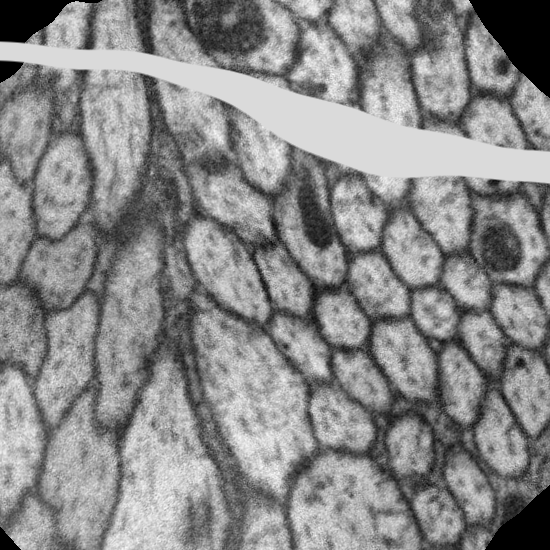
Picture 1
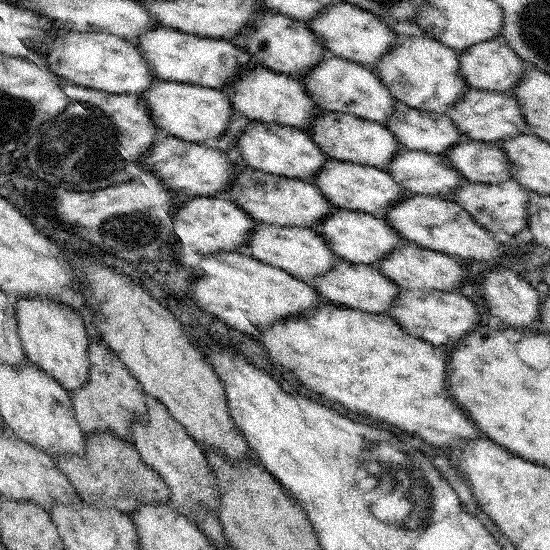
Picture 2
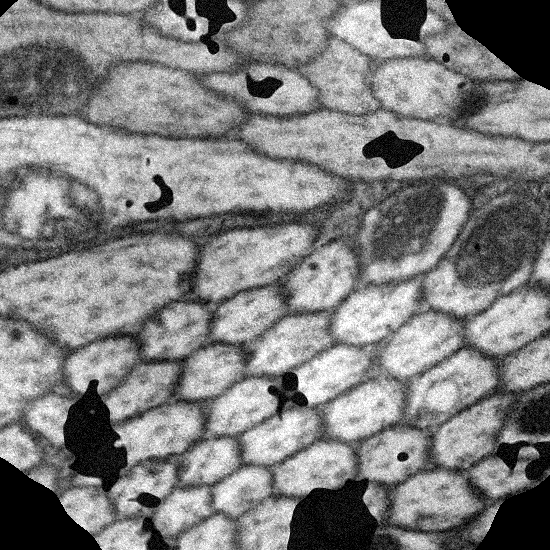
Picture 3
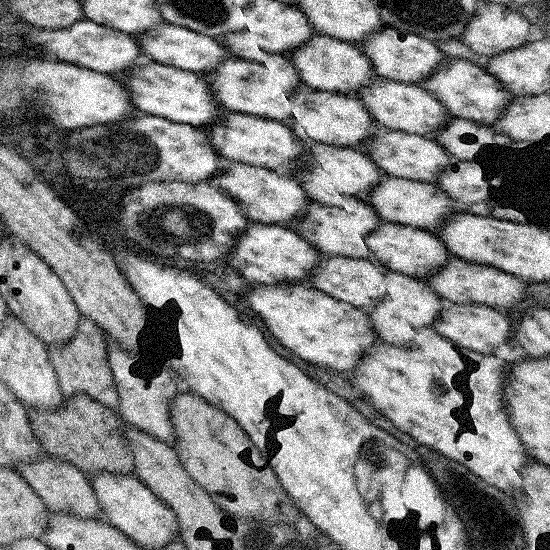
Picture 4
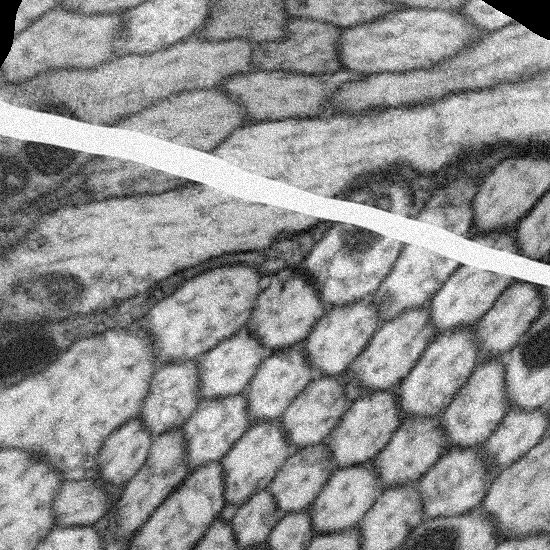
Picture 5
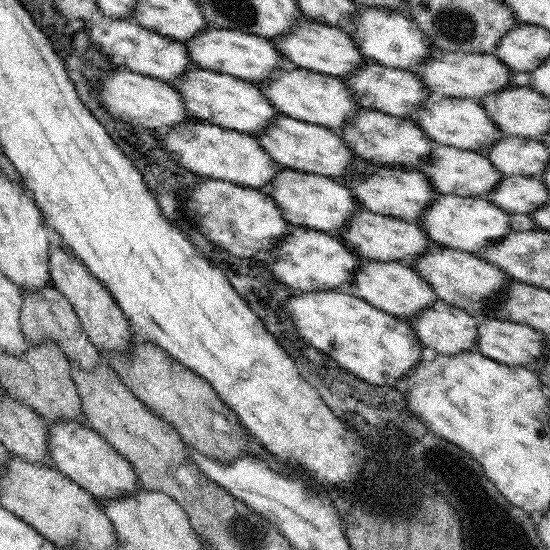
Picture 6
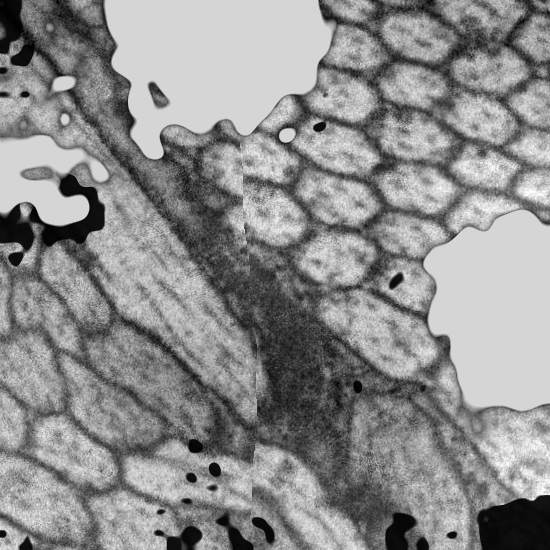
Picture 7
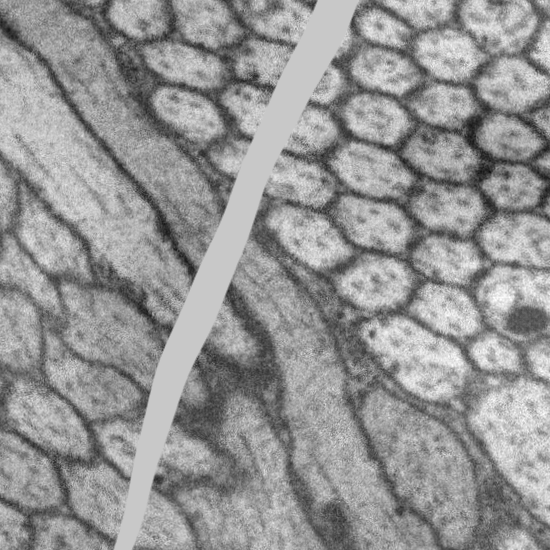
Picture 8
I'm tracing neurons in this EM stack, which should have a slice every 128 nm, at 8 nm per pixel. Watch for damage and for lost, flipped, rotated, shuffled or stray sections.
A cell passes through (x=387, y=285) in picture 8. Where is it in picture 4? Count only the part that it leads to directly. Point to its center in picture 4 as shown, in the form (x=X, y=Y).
(x=268, y=254)

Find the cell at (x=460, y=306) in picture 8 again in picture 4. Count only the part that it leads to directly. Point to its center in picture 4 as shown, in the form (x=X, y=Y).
(x=359, y=282)

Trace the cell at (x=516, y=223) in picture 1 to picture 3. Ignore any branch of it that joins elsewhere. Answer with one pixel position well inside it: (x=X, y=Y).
(x=278, y=530)

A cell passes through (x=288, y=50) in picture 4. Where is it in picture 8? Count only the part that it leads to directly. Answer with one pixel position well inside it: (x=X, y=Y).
(x=373, y=68)

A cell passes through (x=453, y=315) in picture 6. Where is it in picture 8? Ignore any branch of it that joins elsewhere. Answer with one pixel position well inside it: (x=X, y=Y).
(x=493, y=354)

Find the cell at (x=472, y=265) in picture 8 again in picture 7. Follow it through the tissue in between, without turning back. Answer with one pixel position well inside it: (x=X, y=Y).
(x=399, y=234)

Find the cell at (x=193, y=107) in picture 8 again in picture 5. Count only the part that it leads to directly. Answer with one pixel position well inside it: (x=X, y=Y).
(x=508, y=191)

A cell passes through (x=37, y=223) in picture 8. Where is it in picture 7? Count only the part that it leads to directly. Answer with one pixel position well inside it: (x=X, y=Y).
(x=69, y=279)

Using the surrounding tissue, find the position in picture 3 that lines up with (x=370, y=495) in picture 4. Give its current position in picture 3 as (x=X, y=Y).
(x=63, y=184)

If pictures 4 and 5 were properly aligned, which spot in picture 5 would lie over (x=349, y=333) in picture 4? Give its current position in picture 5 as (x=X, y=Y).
(x=199, y=322)

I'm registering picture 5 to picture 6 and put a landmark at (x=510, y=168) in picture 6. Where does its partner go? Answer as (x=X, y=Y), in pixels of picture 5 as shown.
(x=271, y=542)

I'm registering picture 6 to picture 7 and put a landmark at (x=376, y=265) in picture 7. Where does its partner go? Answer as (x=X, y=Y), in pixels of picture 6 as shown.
(x=376, y=276)

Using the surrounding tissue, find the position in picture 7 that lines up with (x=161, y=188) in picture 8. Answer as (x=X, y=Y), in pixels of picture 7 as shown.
(x=173, y=203)

